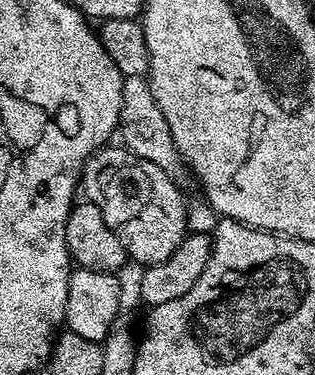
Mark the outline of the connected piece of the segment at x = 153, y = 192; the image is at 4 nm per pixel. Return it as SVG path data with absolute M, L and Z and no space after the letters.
M106 146L98 148L90 160L85 161L85 170L81 174L80 187L83 189L84 199L88 203L99 206L107 226L115 230L115 238L123 242L123 250L130 261L140 266L167 262L175 250L179 250L190 231L189 208L177 189L177 184L164 172L164 167L155 162L147 162L147 158L139 158L124 146Z

